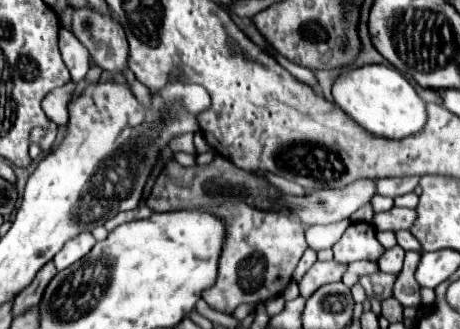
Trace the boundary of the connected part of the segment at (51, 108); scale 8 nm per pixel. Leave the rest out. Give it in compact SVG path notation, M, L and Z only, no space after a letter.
M71 81L67 87L53 89L45 99L43 99L43 111L47 117L55 119L57 127L63 127L67 123L67 103L71 101L75 91L75 83Z

